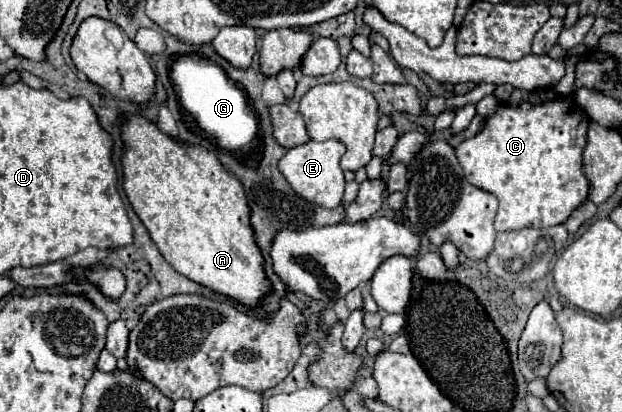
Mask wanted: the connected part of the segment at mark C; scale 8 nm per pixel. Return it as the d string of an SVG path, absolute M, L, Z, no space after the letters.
M572 97L546 101L542 105L522 103L520 107L500 105L496 115L486 119L486 129L456 147L456 157L464 169L466 179L496 195L500 207L496 215L496 231L524 229L524 227L552 227L564 223L570 213L588 197L588 181L582 173L582 147L586 143L588 115L572 103Z

